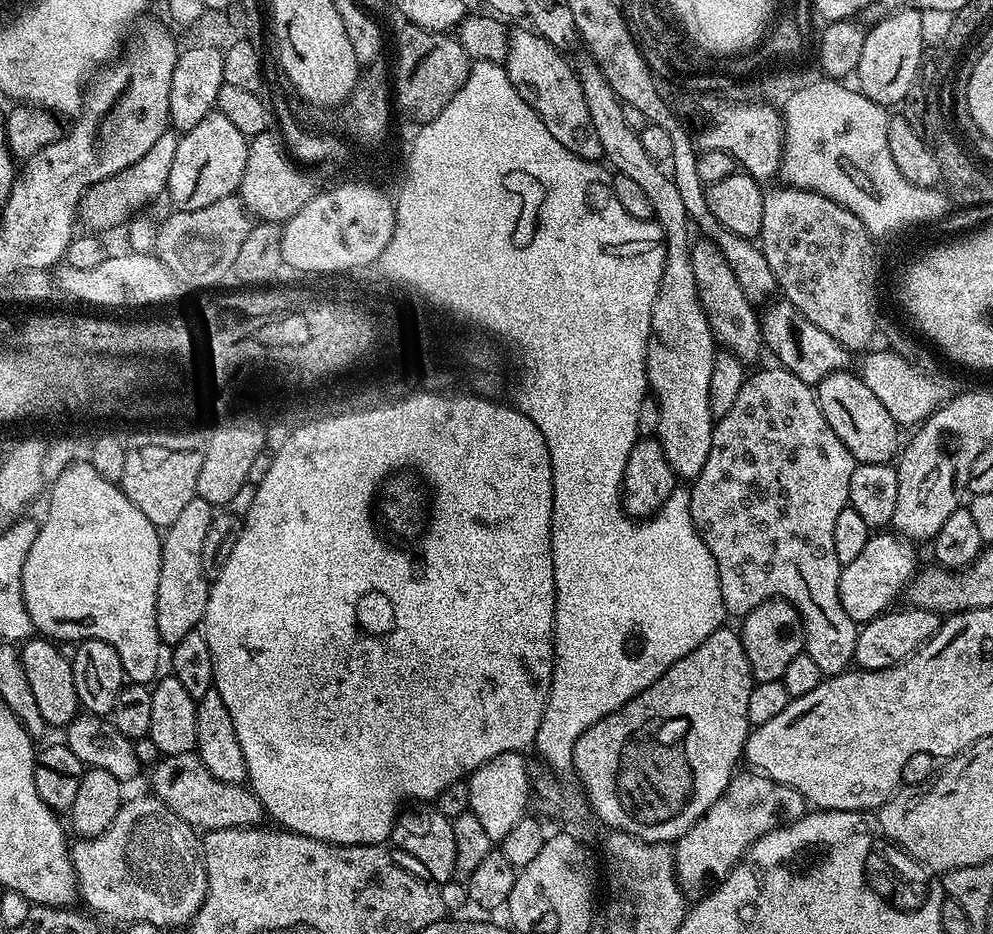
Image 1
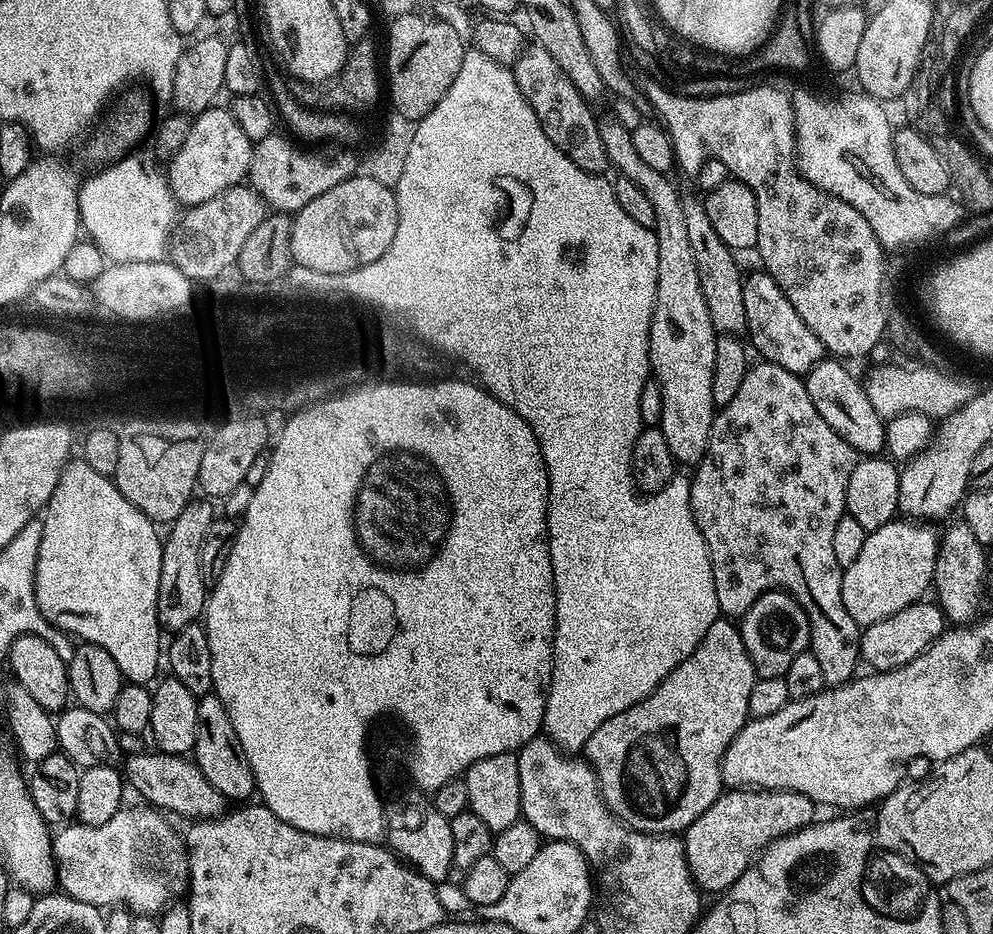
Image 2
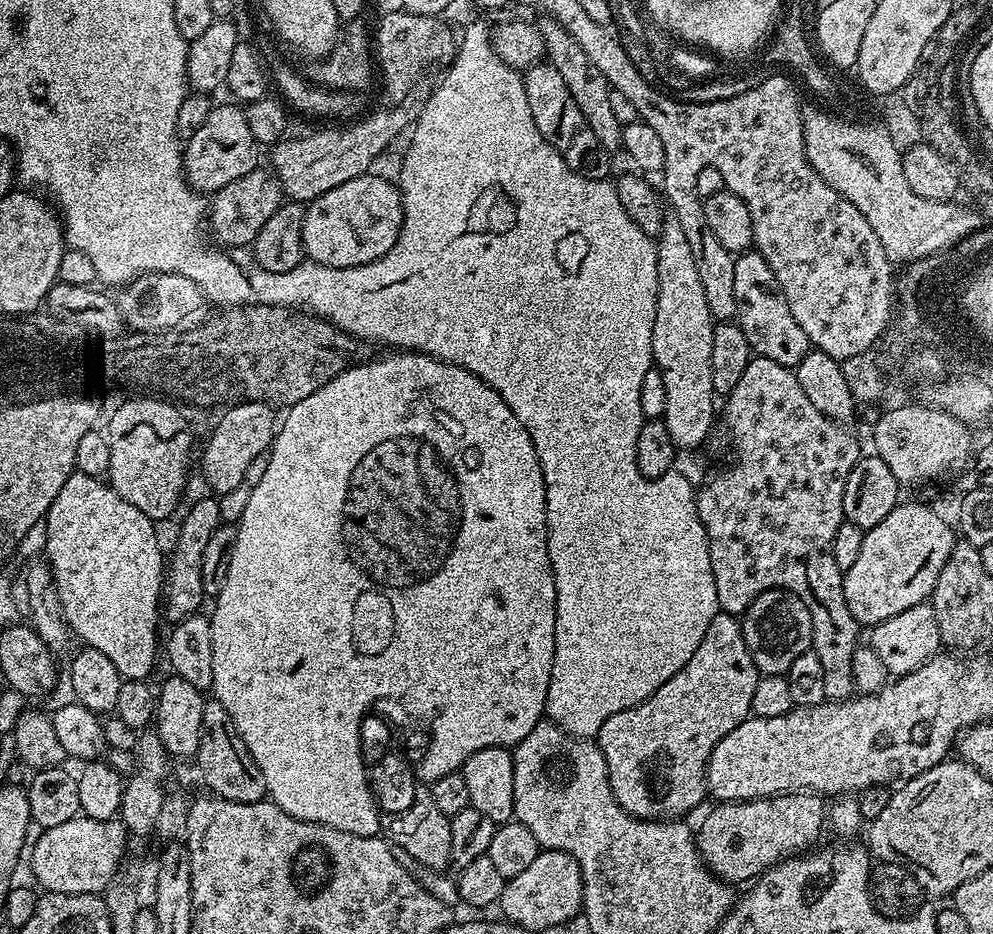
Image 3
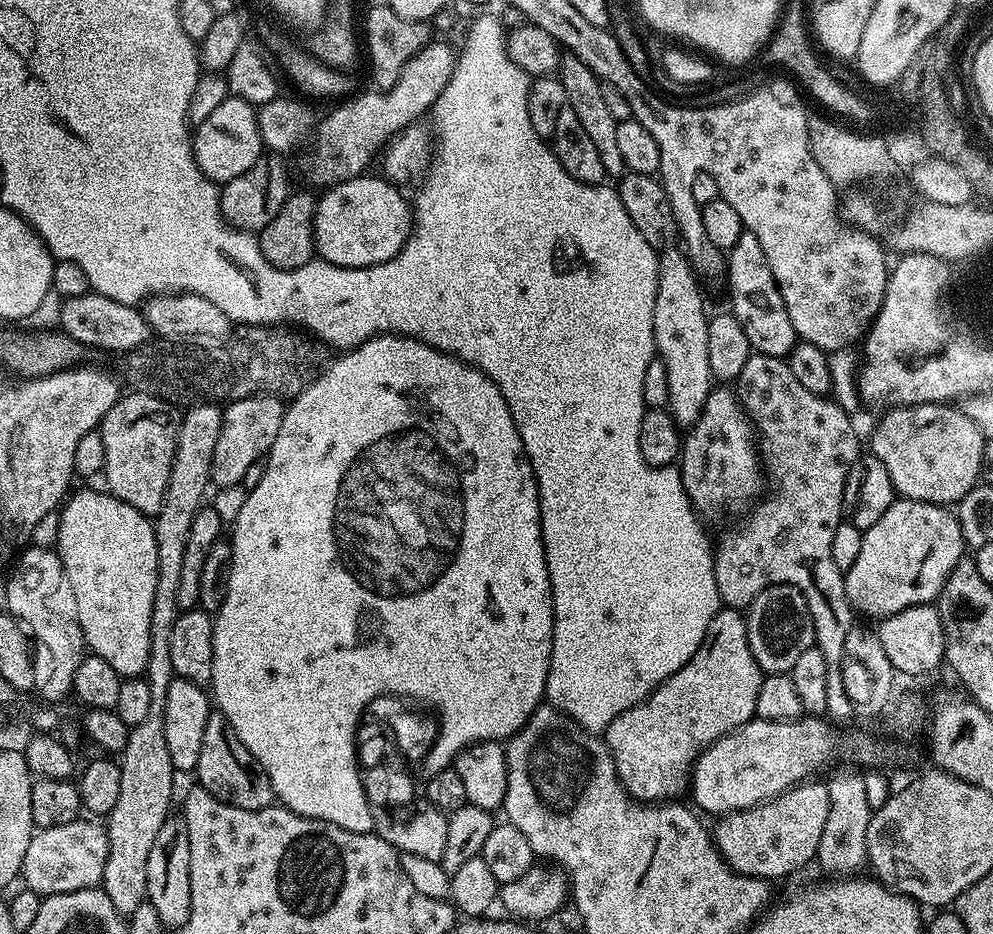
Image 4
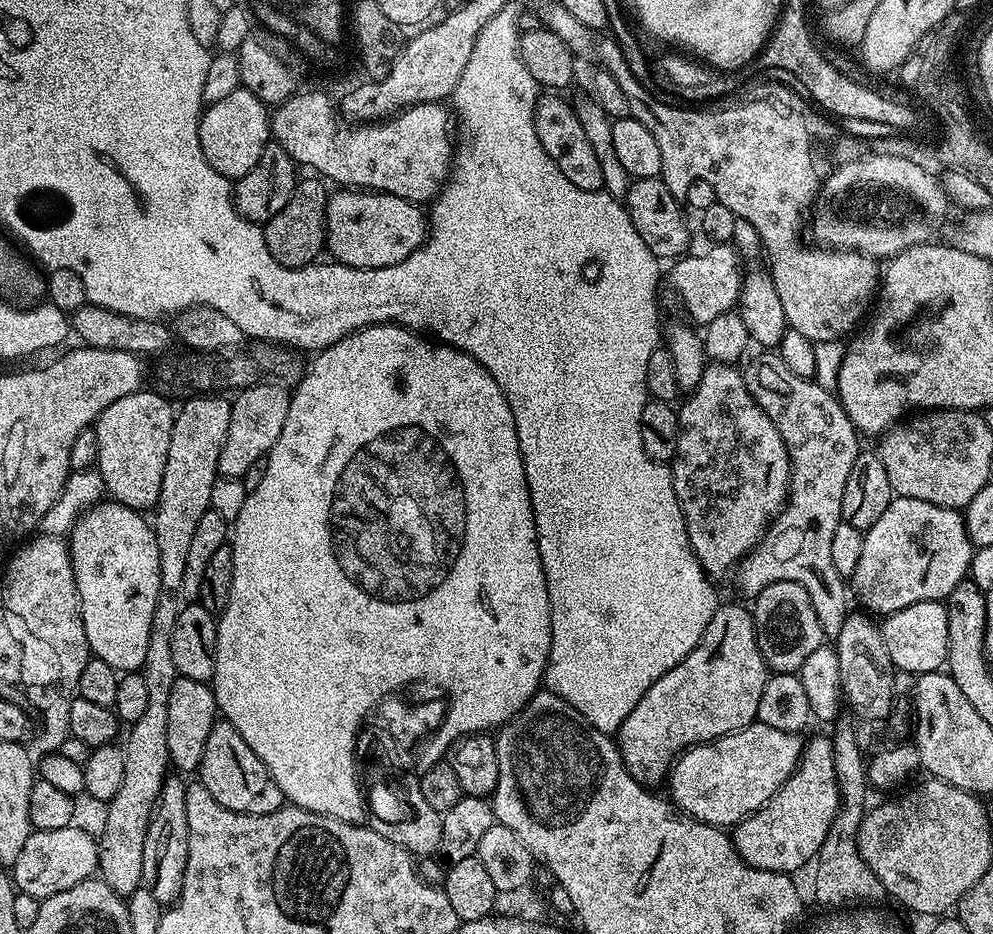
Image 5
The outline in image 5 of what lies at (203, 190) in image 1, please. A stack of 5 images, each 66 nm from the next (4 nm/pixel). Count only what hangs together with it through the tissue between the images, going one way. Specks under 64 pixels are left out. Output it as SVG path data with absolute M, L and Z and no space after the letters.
M244 87L234 90L234 94L226 94L226 98L219 102L207 105L200 118L200 141L202 154L206 154L206 162L210 162L210 166L214 166L218 174L227 176L233 182L254 170L271 135L269 105L250 94L250 90Z

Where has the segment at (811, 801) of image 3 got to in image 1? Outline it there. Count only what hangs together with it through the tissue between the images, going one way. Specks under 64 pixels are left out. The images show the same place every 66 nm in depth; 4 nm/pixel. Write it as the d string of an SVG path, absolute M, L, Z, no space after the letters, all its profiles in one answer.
M733 775L718 802L714 802L714 806L710 806L710 810L706 810L706 814L702 814L702 818L675 841L672 857L676 881L689 901L700 900L724 881L762 834L804 816L806 801L798 790L774 782L769 776L740 775Z

